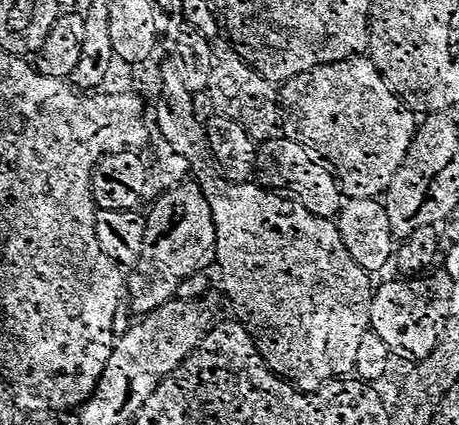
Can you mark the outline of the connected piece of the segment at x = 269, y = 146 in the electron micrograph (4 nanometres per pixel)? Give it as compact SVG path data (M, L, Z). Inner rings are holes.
M285 137L280 140L266 142L261 144L256 154L256 167L261 173L262 184L265 188L271 189L271 192L280 196L290 196L300 205L306 207L314 215L328 220L337 220L341 211L344 209L345 194L343 188L339 185L339 177L336 169L332 168L329 161L324 158L315 157L301 142L297 140L290 141L291 138Z

